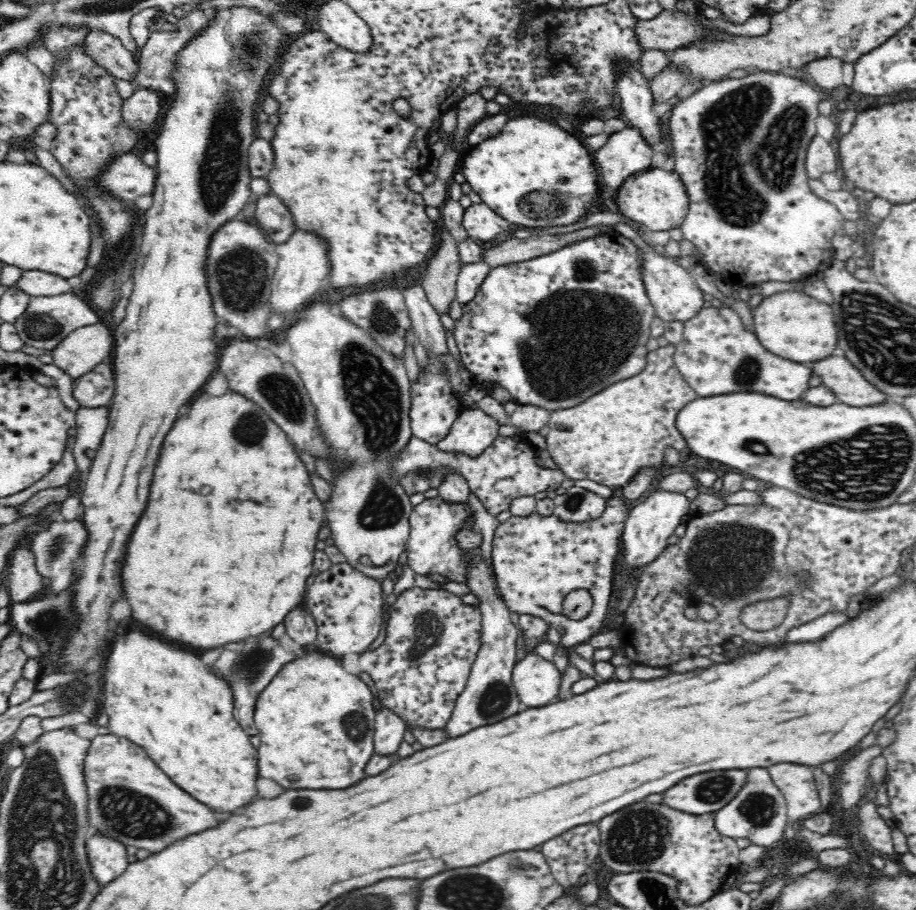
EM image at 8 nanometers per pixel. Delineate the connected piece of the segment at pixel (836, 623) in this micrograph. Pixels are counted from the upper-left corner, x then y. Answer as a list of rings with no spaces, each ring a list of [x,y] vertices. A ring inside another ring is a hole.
[[[826,612],[802,626],[792,628],[786,634],[787,643],[802,644],[806,642],[820,642],[835,628],[845,624],[850,618],[842,612]]]

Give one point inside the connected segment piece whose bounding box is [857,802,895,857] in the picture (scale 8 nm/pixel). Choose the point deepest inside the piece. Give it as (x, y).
(878, 834)

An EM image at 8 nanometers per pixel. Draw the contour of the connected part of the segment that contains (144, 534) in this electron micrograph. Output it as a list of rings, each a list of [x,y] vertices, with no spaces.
[[[230,388],[222,396],[213,396],[202,389],[192,398],[189,406],[190,412],[186,416],[180,416],[170,434],[166,436],[160,458],[156,462],[148,508],[142,514],[142,520],[138,522],[128,542],[128,556],[124,564],[124,590],[128,604],[132,606],[132,616],[142,626],[182,646],[190,646],[194,650],[210,650],[236,640],[244,640],[248,636],[258,636],[274,628],[286,618],[286,612],[294,610],[302,602],[304,592],[307,592],[306,581],[312,574],[312,560],[318,542],[318,532],[322,528],[322,523],[326,521],[326,511],[324,504],[314,494],[310,474],[306,472],[298,451],[292,445],[293,442],[264,409]]]

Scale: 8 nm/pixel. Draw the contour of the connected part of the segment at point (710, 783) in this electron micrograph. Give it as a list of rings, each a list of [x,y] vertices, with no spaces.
[[[716,770],[678,782],[664,794],[664,805],[690,814],[715,813],[748,782],[746,770]]]

